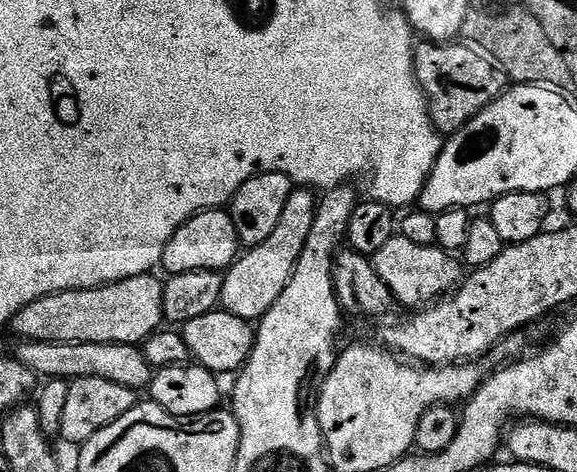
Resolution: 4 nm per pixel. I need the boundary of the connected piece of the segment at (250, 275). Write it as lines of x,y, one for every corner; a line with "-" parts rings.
307,187
292,188
289,203
285,203
285,208
281,210
281,219
269,234
269,239
265,239
265,243
260,245
250,246
223,273
220,295
222,312
232,313
252,323
264,317
269,307
277,303
281,291
285,291
297,267
297,259
301,259
301,251
305,251
305,239
309,239
316,212
316,194

